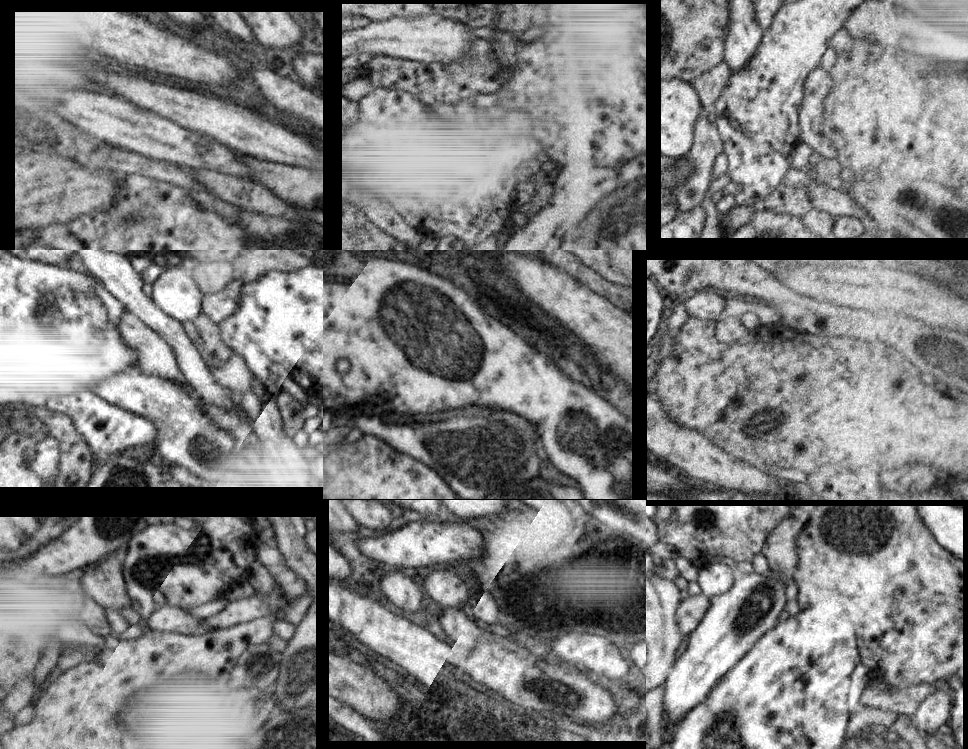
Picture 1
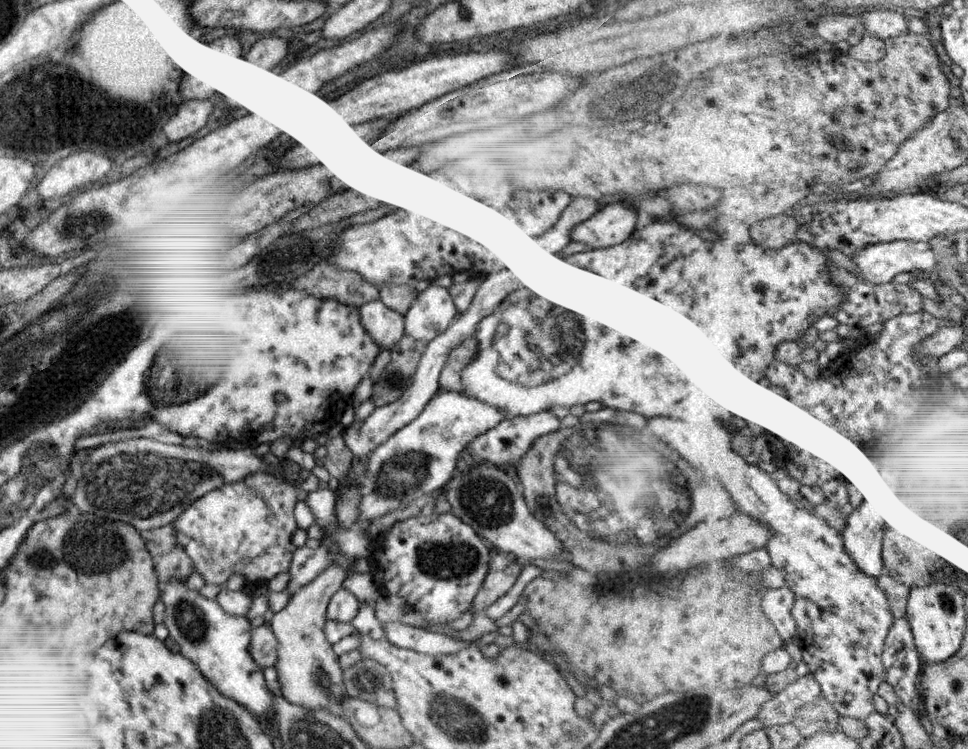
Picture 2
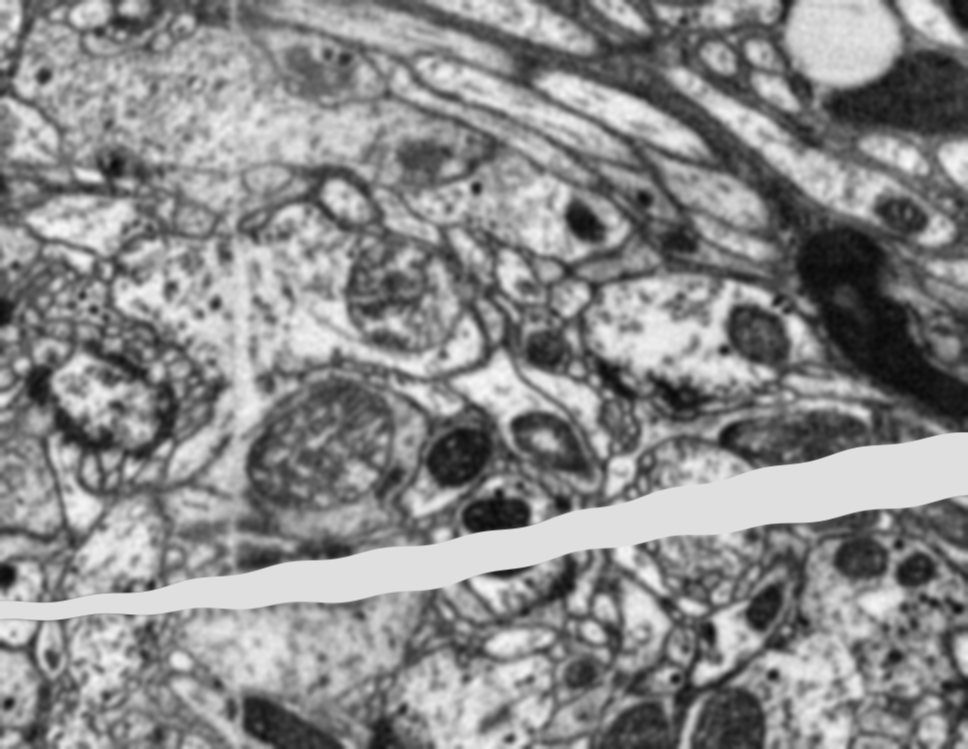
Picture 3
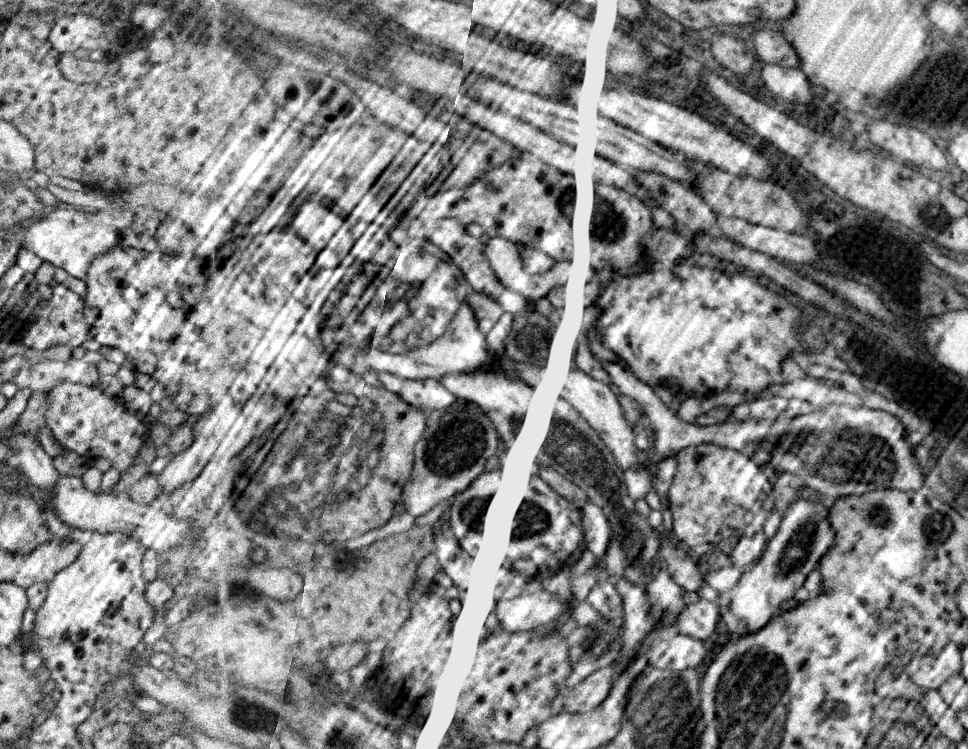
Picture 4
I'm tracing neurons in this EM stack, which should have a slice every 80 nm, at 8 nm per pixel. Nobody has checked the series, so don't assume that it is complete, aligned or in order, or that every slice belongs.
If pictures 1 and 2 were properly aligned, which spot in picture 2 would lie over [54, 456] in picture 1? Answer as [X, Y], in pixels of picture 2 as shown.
[561, 476]

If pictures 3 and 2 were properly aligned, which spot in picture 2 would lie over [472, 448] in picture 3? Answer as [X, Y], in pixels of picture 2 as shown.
[472, 487]

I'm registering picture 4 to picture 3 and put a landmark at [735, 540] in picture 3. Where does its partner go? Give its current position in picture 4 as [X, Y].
[750, 502]

